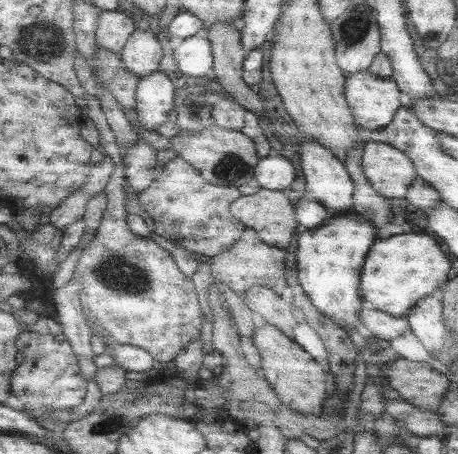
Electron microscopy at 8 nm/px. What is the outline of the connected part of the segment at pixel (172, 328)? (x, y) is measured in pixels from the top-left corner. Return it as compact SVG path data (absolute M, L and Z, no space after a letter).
M84 95L84 99L90 115L88 119L100 133L100 151L112 159L114 171L102 191L108 207L96 229L96 235L92 237L88 247L84 247L74 271L82 277L82 287L78 293L80 305L84 313L92 315L104 327L106 335L112 341L120 345L126 343L132 347L140 347L152 355L154 363L168 365L190 341L200 335L204 313L200 311L192 279L184 277L176 269L174 257L170 257L154 241L140 239L128 229L128 215L124 211L128 185L124 177L120 147L108 127L98 99L90 95Z

